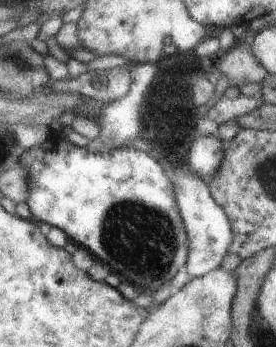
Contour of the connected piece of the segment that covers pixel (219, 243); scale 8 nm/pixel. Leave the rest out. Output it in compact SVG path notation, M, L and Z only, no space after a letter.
M169 165L166 172L173 183L173 193L175 193L175 205L179 211L181 221L183 221L183 229L187 235L189 243L189 253L187 253L187 261L182 269L179 269L169 281L165 281L159 289L149 293L151 296L150 306L145 311L150 312L162 301L169 299L171 295L175 295L189 279L205 275L208 271L219 268L219 265L225 255L227 255L227 247L231 241L231 227L229 227L229 219L225 215L225 211L211 199L210 191L207 184L201 181L199 177L195 177L193 173L189 173L183 165Z

